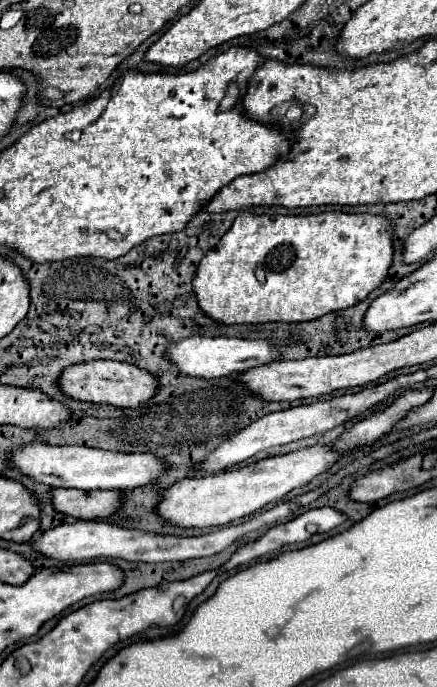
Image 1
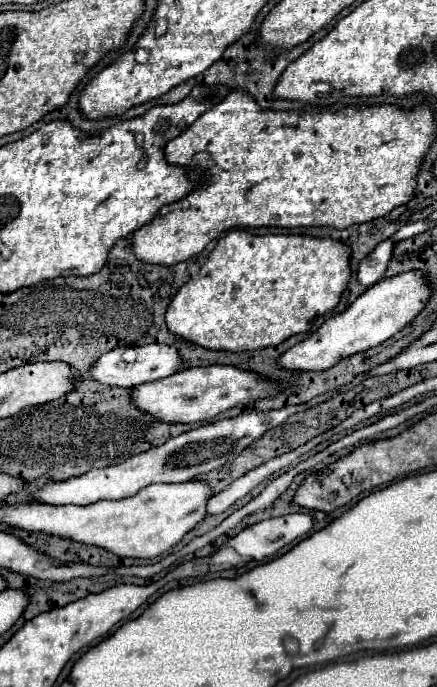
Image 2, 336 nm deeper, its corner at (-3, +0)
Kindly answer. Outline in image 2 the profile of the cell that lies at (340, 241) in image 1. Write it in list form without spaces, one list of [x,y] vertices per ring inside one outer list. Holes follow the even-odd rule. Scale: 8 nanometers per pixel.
[[[248,231],[226,233],[194,279],[182,285],[168,305],[168,329],[210,351],[252,351],[280,345],[284,339],[306,333],[316,315],[332,311],[350,281],[350,249],[334,239],[304,235],[250,235]]]

